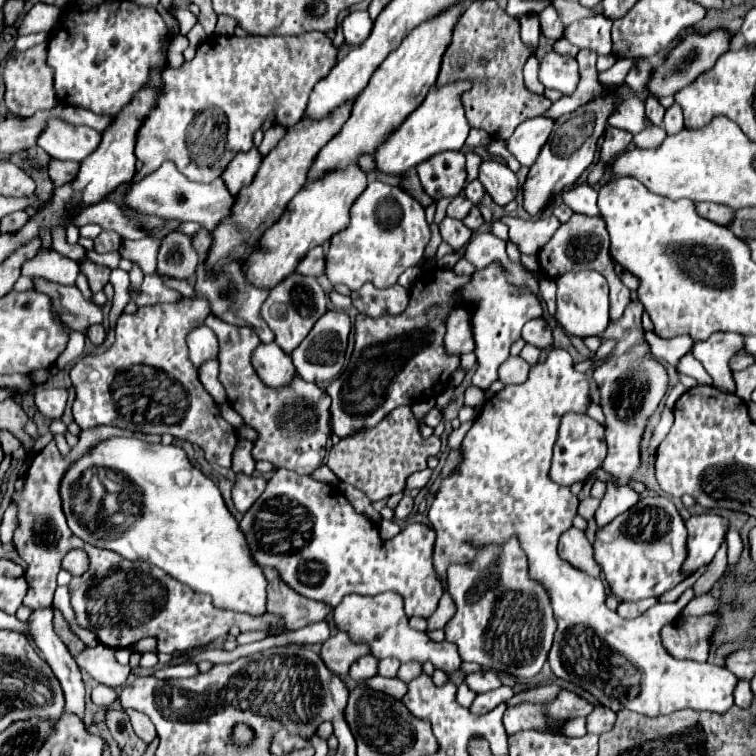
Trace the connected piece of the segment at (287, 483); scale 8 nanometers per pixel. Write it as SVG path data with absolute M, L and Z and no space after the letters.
M276 470L262 496L254 502L254 506L242 516L240 530L246 536L250 556L260 566L272 566L278 570L280 578L292 586L298 594L326 602L330 606L338 606L340 600L346 594L380 594L386 590L394 590L404 598L406 616L420 616L428 618L442 596L442 582L438 582L434 564L432 564L432 552L434 552L434 540L436 532L428 524L412 522L408 524L398 536L392 540L382 540L378 534L378 528L372 524L372 520L360 516L354 512L346 496L328 484L312 480L312 476L298 476L292 470Z

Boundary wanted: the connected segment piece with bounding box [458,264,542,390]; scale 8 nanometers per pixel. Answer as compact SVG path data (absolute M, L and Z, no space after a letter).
M494 264L488 266L486 270L478 270L472 274L472 282L468 282L462 288L460 300L458 304L468 302L474 304L472 308L472 334L474 334L474 342L476 342L476 358L478 358L478 370L472 376L472 384L488 390L492 382L498 380L498 368L500 364L510 356L510 346L520 338L522 326L532 320L542 316L542 308L540 308L540 300L538 296L532 294L522 294L522 290L518 290L516 286L510 286L506 282L506 274L504 270Z

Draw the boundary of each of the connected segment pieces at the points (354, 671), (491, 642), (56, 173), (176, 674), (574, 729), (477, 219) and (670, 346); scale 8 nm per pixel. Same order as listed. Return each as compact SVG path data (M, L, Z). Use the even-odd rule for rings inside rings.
M372 654L358 658L350 668L350 678L356 682L364 682L366 678L372 678L376 674L378 674L378 660Z
M510 538L506 544L482 546L478 554L468 564L452 564L446 572L446 590L456 604L456 614L444 626L444 634L448 642L458 646L458 652L464 662L476 662L482 668L508 672L514 678L532 678L540 672L548 658L548 650L552 646L552 636L556 632L556 622L552 616L550 596L540 582L534 582L528 574L526 554L520 548L518 538Z
M50 160L50 164L48 164L48 178L52 180L54 188L72 182L76 178L76 174L78 174L78 164L76 162Z
M178 664L178 666L164 666L164 668L158 668L154 672L156 678L190 678L190 676L196 676L198 674L198 668L196 664Z
M574 718L562 728L564 736L584 736L587 733L586 718Z
M472 206L472 210L468 212L468 216L464 218L464 224L466 224L472 232L476 232L476 230L484 224L484 218L482 218L482 214L478 212L478 208L476 208L476 206Z
M646 330L644 334L646 342L650 344L650 352L654 354L654 358L670 364L670 366L677 367L678 360L692 348L692 340L688 336L676 336L672 340L664 340L664 338L658 338L654 332Z

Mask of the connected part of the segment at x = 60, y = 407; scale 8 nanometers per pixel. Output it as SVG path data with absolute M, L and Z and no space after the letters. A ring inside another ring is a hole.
M36 388L36 406L46 418L60 418L64 414L68 400L68 390L64 388L52 388L52 390L42 390Z

